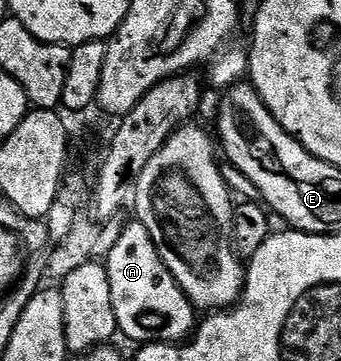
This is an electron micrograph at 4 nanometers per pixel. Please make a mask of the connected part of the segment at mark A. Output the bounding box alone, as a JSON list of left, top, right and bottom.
[105,222,197,345]

